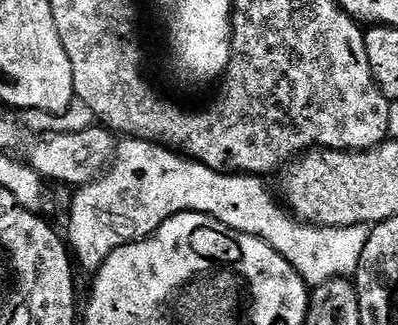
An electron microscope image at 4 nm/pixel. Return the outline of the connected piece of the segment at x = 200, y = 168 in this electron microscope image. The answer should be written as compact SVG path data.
M125 138L116 145L113 163L108 171L98 176L93 183L78 187L74 191L77 193L74 194L73 205L69 208L67 240L80 271L82 268L88 274L95 274L116 248L146 240L159 230L163 222L167 222L167 218L180 212L202 212L223 222L223 226L231 230L267 242L267 246L279 253L310 286L356 277L359 258L363 258L363 250L367 246L370 225L320 228L318 224L304 224L292 212L282 207L278 197L269 193L265 183L259 176L216 172L214 168L203 166L199 161L191 160L171 148L164 148L161 144L154 145L150 140Z

